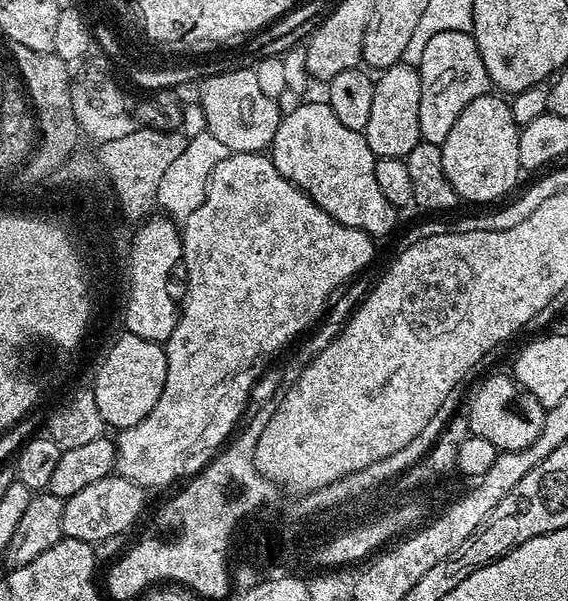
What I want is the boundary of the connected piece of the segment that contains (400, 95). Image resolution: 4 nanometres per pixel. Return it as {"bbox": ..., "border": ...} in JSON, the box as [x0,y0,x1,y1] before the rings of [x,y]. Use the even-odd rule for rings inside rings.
{"bbox":[365,63,421,159],"border":[[[400,63],[382,70],[374,78],[375,90],[373,103],[369,110],[369,123],[365,136],[376,158],[401,157],[406,159],[409,151],[419,142],[419,120],[417,111],[421,111],[421,79],[414,65]]]}

